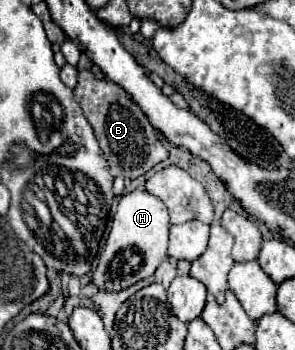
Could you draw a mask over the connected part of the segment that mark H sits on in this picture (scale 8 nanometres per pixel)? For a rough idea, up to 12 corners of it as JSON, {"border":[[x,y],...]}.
{"border":[[122,195],[90,281],[106,293],[154,275],[168,209]]}

